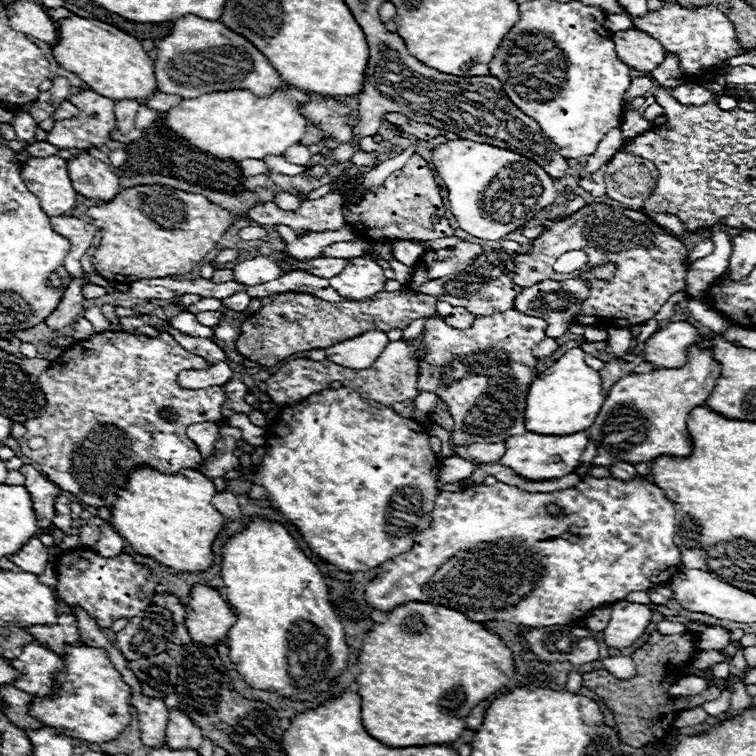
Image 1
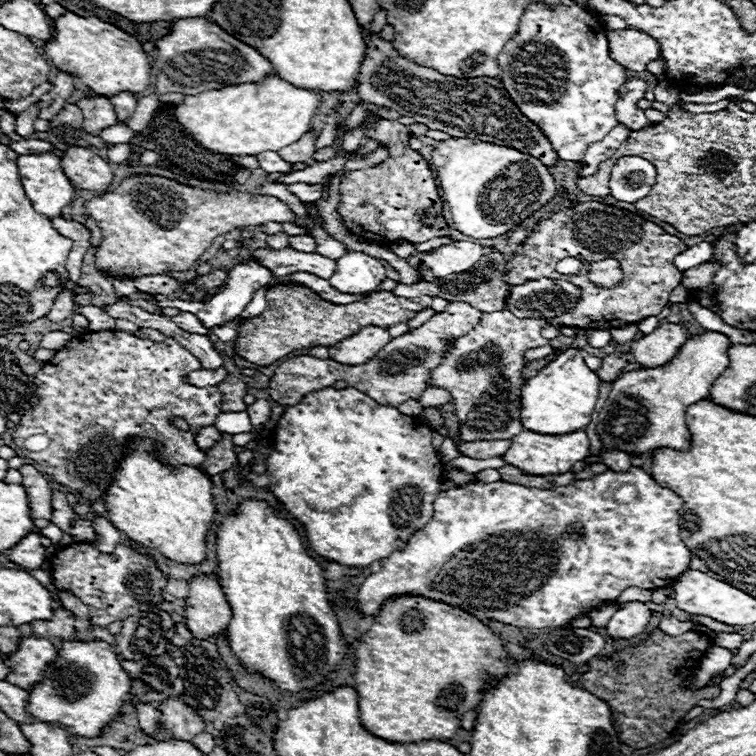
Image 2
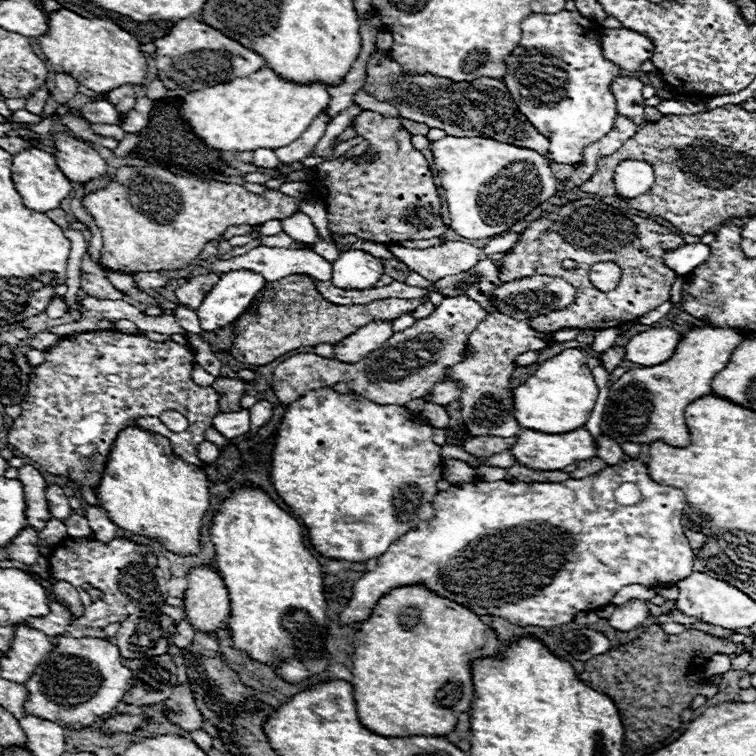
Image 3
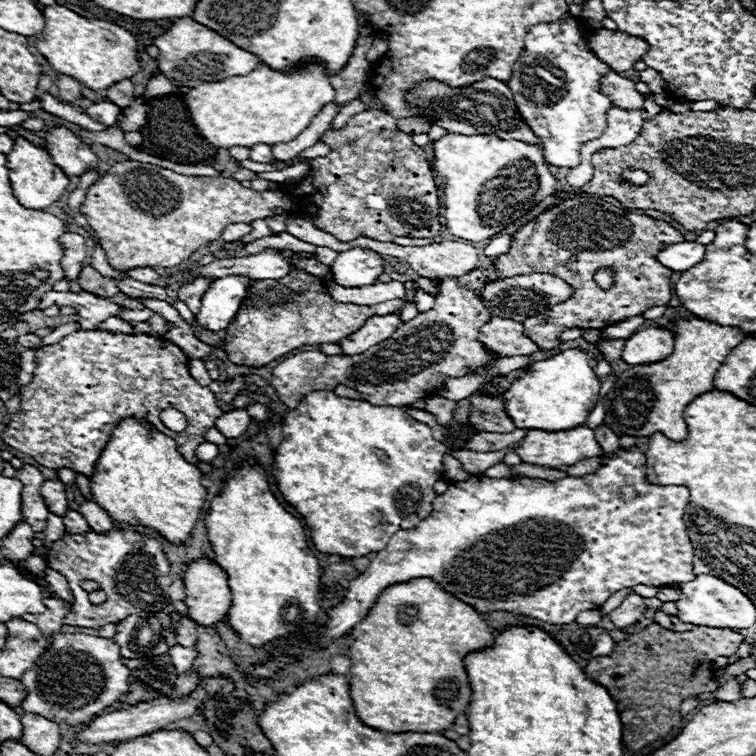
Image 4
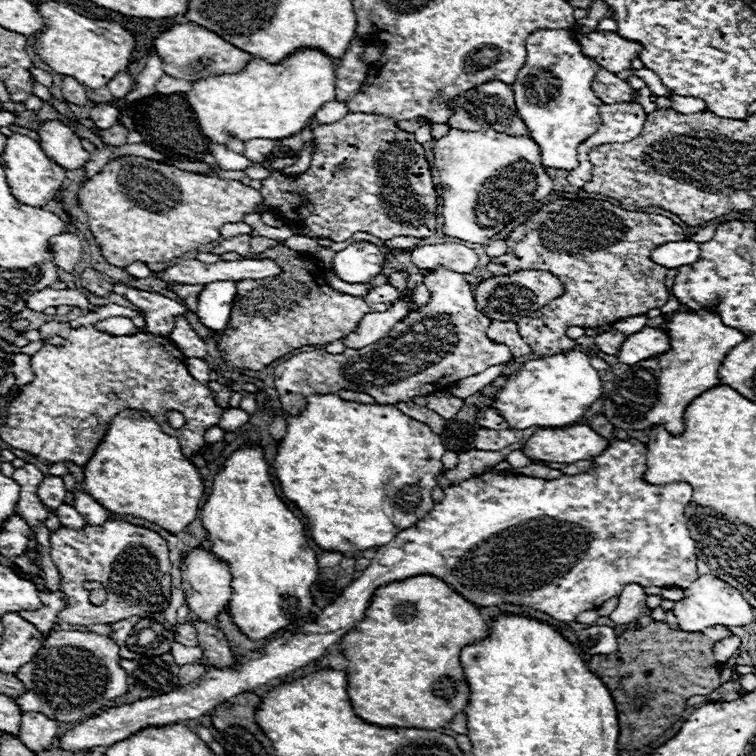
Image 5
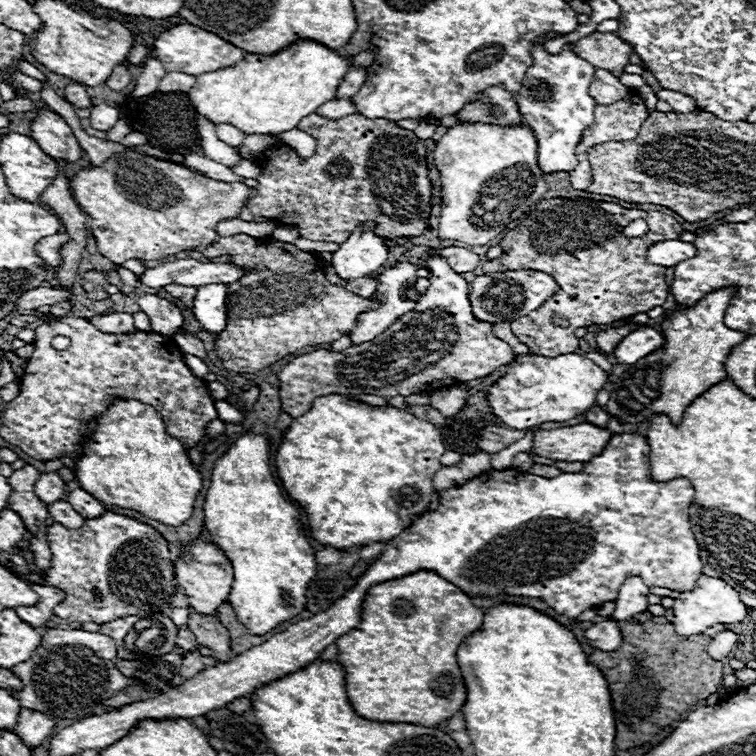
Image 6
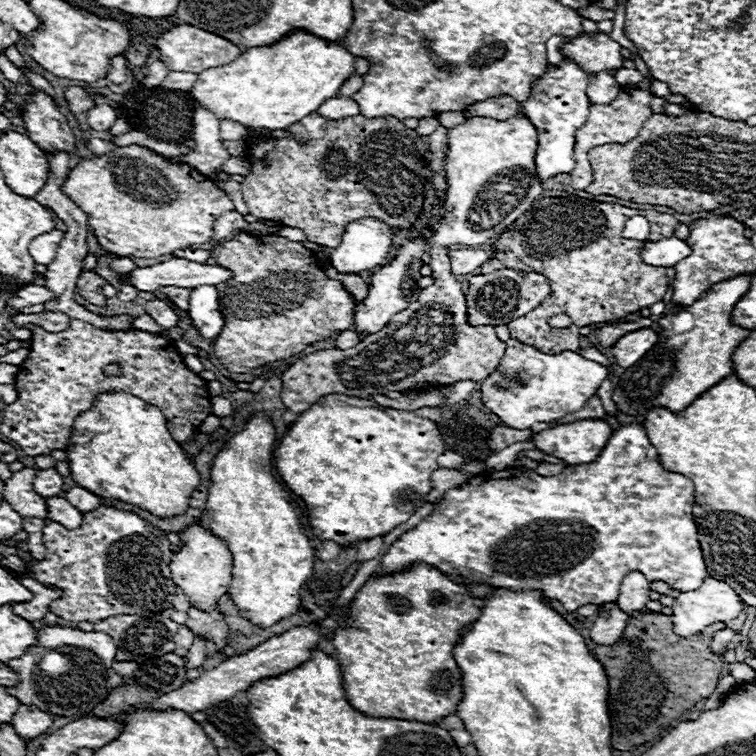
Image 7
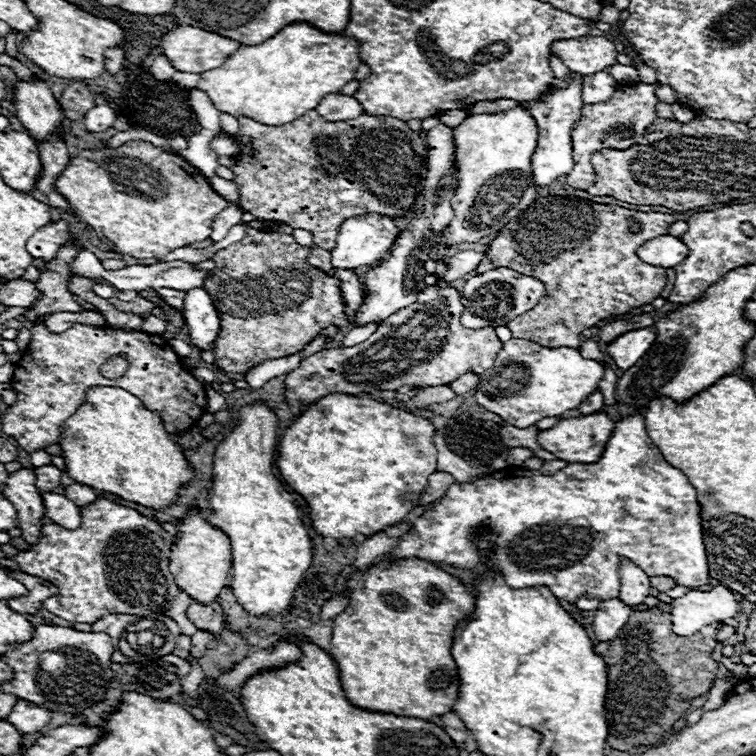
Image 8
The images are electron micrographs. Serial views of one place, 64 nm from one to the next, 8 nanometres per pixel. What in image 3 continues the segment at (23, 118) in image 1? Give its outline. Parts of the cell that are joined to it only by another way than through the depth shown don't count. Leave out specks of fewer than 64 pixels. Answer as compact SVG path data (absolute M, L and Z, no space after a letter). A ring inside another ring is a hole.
M43 84L39 90L41 92L36 92L36 94L26 102L26 106L24 106L24 108L26 108L28 112L32 112L32 114L40 114L40 112L44 110L44 100L46 100L46 96L49 93L46 84Z

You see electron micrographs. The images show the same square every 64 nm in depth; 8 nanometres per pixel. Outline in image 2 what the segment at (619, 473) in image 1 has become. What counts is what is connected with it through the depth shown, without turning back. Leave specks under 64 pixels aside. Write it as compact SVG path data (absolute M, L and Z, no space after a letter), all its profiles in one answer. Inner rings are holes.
M602 450L598 456L602 458L602 462L604 462L610 470L628 470L628 466L632 466L628 454L624 454L624 452L620 452L620 450L612 450L612 452Z

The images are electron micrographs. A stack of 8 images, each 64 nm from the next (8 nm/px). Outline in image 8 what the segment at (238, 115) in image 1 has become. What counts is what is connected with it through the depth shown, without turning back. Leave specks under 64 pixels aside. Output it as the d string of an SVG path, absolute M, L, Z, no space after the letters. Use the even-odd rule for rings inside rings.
M292 22L266 42L258 46L240 46L222 66L202 72L198 88L210 96L220 112L228 112L232 116L242 114L268 126L282 126L292 122L306 110L316 108L326 94L338 94L346 82L354 80L354 74L362 64L358 50L360 44L354 38L348 38L344 34L320 32L306 22Z

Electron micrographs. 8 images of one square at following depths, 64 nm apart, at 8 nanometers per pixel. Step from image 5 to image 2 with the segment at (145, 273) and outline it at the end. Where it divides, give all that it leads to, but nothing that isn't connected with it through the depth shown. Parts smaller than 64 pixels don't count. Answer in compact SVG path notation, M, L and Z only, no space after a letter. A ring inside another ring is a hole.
M154 274L154 276L138 276L134 278L134 286L142 292L142 294L174 294L182 288L182 282L166 276L166 274Z

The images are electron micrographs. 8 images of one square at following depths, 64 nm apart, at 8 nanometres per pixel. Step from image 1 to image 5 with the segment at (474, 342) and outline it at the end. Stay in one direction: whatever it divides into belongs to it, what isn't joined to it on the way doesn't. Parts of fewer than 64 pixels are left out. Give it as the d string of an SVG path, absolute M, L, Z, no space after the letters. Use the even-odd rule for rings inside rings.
M492 322L488 326L488 332L486 334L494 342L504 342L512 350L512 356L514 358L532 354L532 348L520 338L518 328L516 328L516 322ZM486 408L486 410L480 410L478 412L478 424L482 428L490 428L490 430L504 430L504 428L510 428L504 418L500 418L500 414L496 414L496 410L492 408Z

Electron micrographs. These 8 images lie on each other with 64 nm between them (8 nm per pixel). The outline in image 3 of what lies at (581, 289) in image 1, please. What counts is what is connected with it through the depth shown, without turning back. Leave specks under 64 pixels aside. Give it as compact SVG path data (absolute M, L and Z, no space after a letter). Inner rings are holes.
M540 274L540 276L528 276L528 278L520 278L520 280L502 282L500 286L496 286L490 292L490 296L492 296L498 312L510 314L516 320L530 320L540 314L548 314L552 310L562 310L564 306L572 304L576 298L576 288L568 282L564 282L562 278Z

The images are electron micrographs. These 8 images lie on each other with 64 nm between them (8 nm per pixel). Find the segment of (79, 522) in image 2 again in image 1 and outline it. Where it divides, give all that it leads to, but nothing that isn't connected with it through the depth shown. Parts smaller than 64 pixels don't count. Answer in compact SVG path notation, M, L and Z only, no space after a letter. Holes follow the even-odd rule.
M82 524L82 528L78 530L78 538L80 538L80 542L82 542L84 546L92 546L92 544L98 542L100 530L98 530L98 528L94 530L90 524Z

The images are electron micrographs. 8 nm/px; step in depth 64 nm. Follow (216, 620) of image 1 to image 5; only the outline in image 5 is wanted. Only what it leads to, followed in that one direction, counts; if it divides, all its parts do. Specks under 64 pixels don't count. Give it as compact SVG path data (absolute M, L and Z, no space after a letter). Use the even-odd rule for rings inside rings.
M196 548L184 556L180 572L182 572L186 604L196 614L196 618L216 618L224 608L228 608L232 574L226 562L218 560L212 552L204 548Z

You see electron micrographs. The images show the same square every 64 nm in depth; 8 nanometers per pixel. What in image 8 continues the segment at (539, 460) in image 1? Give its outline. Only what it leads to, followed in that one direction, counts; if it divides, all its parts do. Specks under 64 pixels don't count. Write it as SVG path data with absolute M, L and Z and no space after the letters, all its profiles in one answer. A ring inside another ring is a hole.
M606 412L586 414L586 416L578 416L578 418L566 418L566 420L560 420L556 426L542 430L538 434L538 444L564 462L592 464L592 462L598 462L598 458L602 456L606 442L612 436L612 428L614 428L614 422L608 418Z

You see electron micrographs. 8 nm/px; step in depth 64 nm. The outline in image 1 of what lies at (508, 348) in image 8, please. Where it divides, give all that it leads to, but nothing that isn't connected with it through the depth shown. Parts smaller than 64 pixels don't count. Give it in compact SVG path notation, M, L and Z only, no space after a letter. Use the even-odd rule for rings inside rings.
M581 347L570 348L560 360L556 360L548 370L544 370L528 388L524 424L528 432L546 436L576 434L590 428L604 404L604 394L600 386L600 376L596 370L588 368L584 362Z

